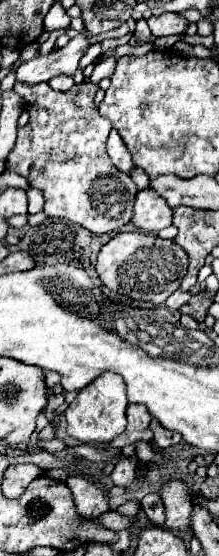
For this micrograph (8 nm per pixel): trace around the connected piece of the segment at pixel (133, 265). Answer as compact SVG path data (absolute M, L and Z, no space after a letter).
M120 232L100 248L96 260L96 274L104 286L108 286L118 296L152 304L166 302L166 298L180 288L186 268L188 256L176 242L162 240L156 234L140 232Z

